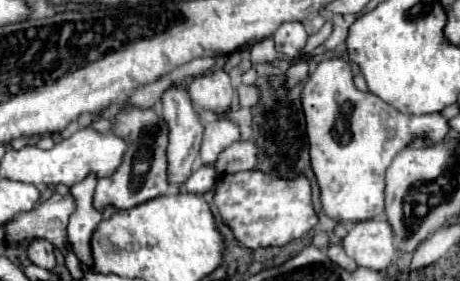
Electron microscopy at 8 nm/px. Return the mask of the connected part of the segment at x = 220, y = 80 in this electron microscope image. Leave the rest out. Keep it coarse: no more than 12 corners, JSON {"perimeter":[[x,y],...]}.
{"perimeter":[[215,70],[189,84],[191,102],[219,116],[233,100],[229,74]]}

